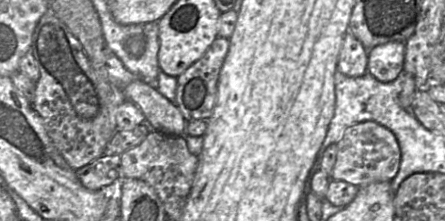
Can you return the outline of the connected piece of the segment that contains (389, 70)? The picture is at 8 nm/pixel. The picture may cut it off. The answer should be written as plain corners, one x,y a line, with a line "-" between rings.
388,42
369,50
368,73
383,83
395,82
404,69
405,43

